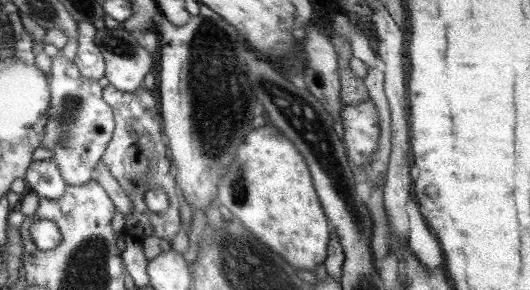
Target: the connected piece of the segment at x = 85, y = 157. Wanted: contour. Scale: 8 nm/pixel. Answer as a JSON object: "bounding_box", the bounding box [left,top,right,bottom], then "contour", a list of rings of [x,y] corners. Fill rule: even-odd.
{"bounding_box":[41,50,114,186],"contour":[[[62,50],[53,57],[49,80],[51,103],[41,147],[53,153],[57,167],[68,186],[81,185],[93,178],[96,166],[113,137],[114,115],[111,106],[103,99],[97,80],[83,77],[79,69]]]}

